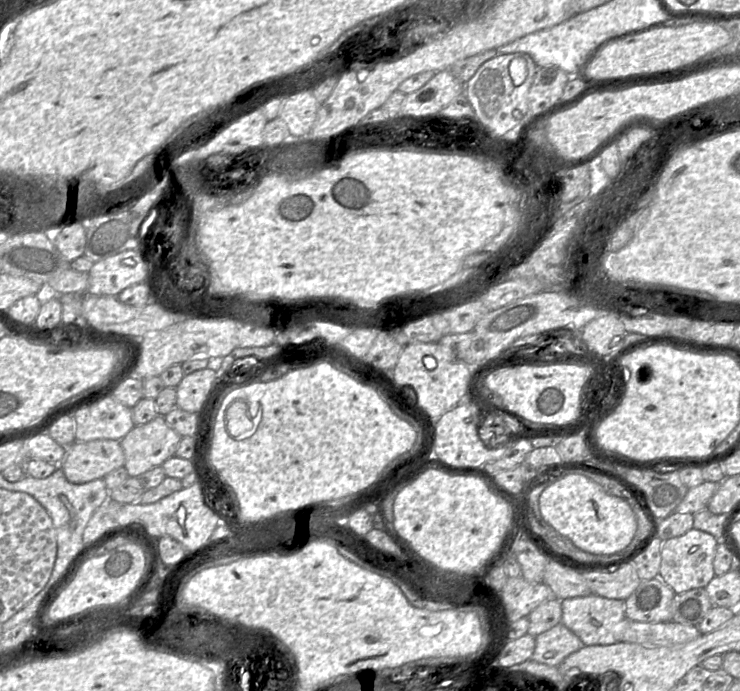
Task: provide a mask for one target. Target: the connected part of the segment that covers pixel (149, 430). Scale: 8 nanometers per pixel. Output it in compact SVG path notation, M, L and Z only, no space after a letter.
M157 415L143 425L135 425L121 440L124 467L129 476L139 476L161 466L175 455L182 436L172 429L164 416Z

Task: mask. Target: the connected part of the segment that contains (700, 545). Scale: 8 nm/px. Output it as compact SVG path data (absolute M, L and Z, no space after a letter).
M692 528L681 536L663 541L658 577L675 594L694 588L706 587L715 576L713 561L717 545L718 541L713 535L695 528Z

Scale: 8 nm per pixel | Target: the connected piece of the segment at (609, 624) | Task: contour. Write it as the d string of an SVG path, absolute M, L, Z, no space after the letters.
M596 594L561 600L561 623L571 630L584 644L611 645L622 642L622 635L628 624L625 615L625 600L610 599Z

